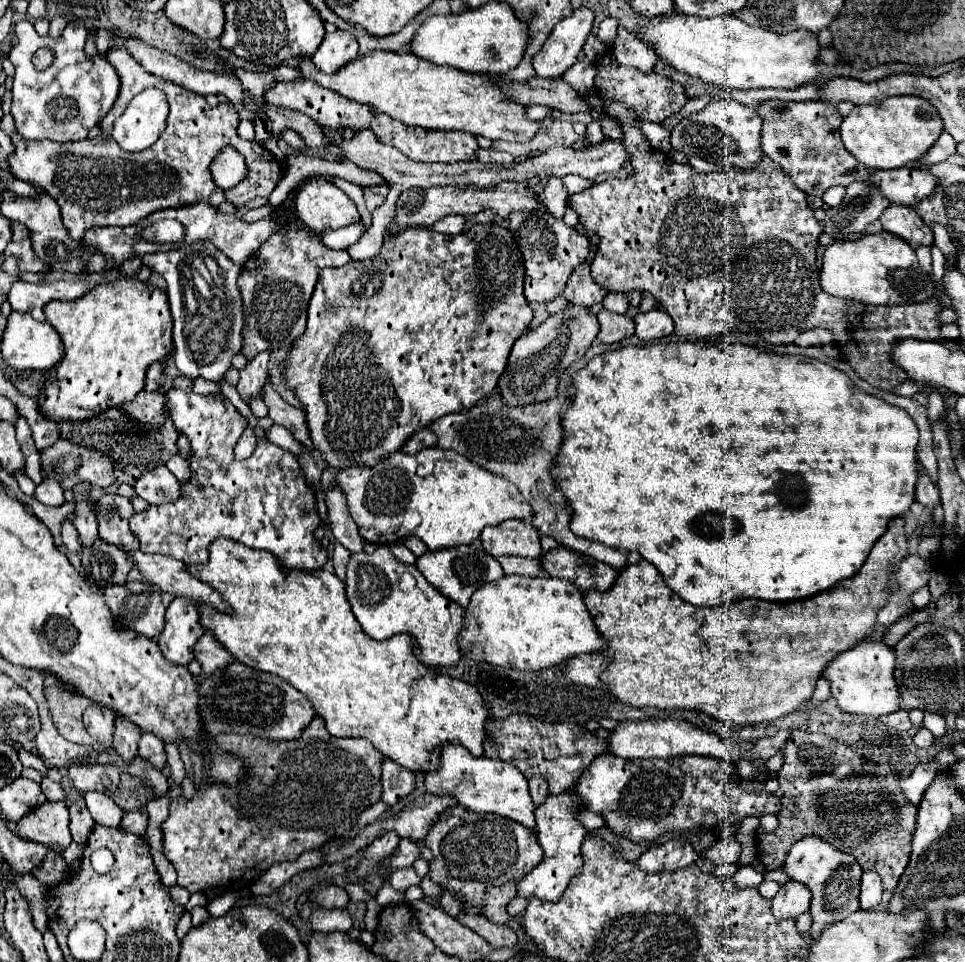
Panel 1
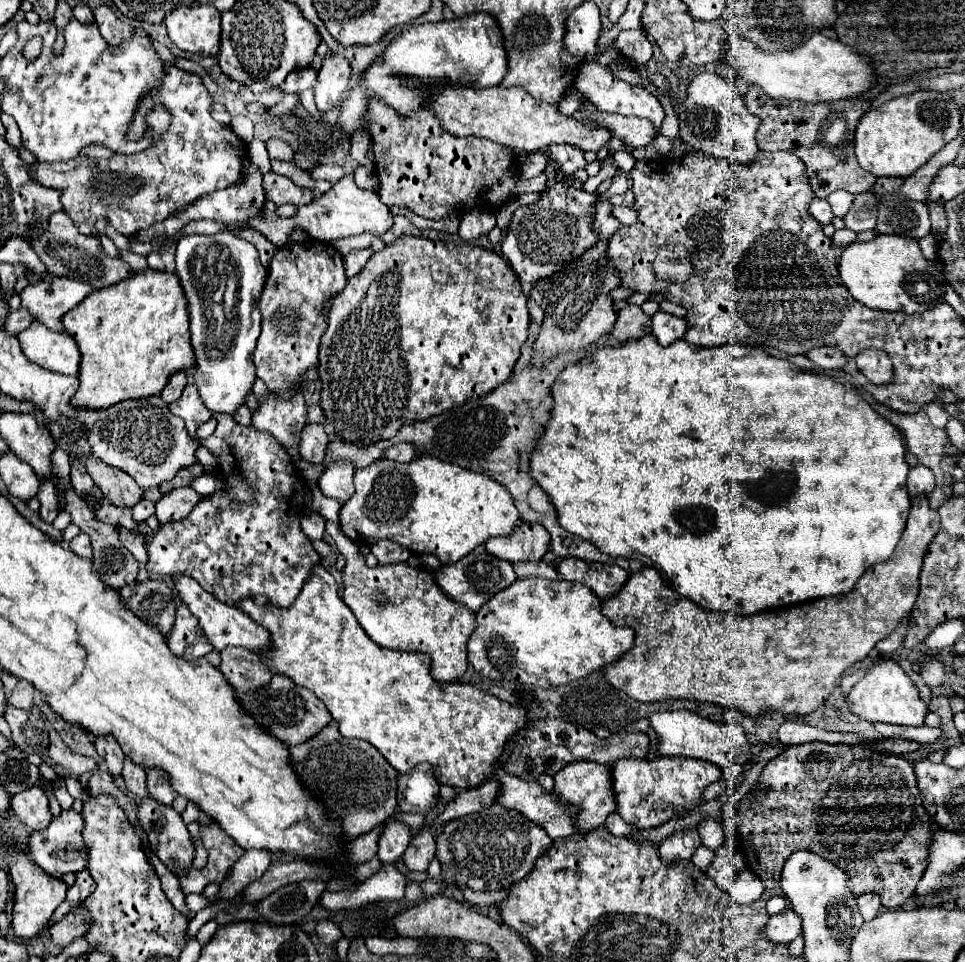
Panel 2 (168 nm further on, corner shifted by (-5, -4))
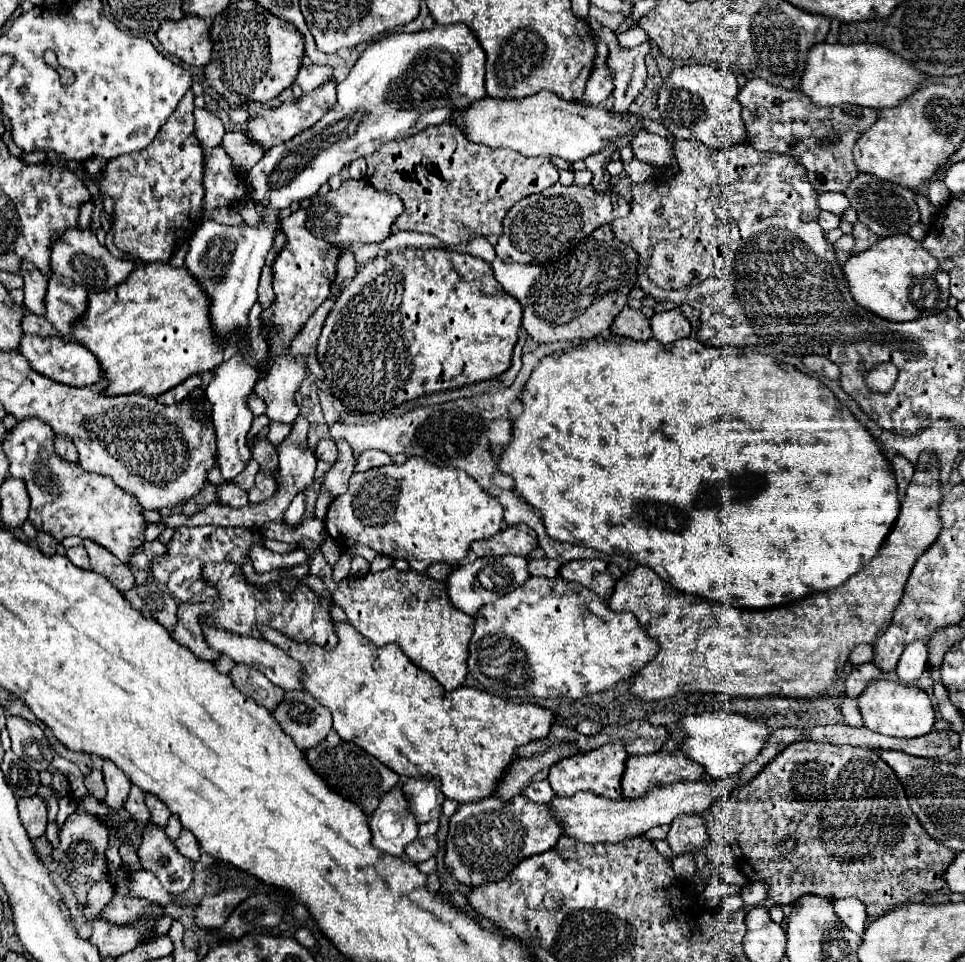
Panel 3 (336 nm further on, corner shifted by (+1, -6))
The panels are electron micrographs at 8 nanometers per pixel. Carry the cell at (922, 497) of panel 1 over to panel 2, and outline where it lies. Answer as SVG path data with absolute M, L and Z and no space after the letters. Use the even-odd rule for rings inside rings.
M913 466L909 470L907 486L911 486L909 496L917 496L917 494L923 494L923 492L929 496L935 488L935 480L933 480L931 470L927 470L925 466Z

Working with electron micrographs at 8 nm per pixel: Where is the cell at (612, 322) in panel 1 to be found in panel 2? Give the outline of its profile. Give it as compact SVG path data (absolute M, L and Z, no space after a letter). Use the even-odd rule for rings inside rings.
M627 306L619 310L611 338L615 342L625 342L625 340L649 334L649 332L651 332L651 318L639 306Z

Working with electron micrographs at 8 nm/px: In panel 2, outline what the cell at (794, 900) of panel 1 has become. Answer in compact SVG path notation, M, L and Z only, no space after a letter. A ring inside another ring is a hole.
M787 908L785 912L769 918L763 928L763 934L769 942L775 942L777 946L787 946L801 934L801 920L791 908Z

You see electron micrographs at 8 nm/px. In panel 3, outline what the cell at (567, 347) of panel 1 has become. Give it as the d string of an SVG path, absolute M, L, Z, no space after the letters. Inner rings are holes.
M609 224L597 228L591 236L587 236L581 244L575 246L573 252L563 256L553 264L507 264L501 258L491 262L495 270L497 282L503 290L519 300L523 306L523 328L537 344L559 342L559 340L587 340L595 338L601 332L609 330L613 318L623 310L629 298L629 290L635 286L637 274L637 252L621 242L617 242L611 234Z

